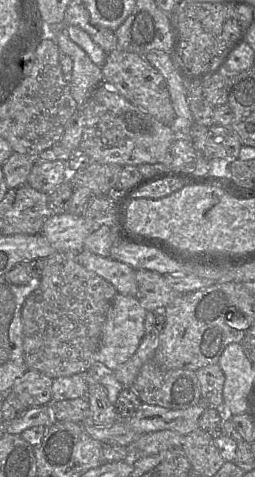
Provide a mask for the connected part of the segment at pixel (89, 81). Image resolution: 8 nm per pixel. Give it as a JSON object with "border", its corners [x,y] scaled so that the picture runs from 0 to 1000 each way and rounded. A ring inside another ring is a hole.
{"border":[[[259,59],[220,69],[216,88],[224,90],[239,111],[255,111],[278,119],[286,128],[282,166],[275,172],[275,193],[306,222],[329,220],[369,189],[404,174],[400,140],[380,138],[306,92],[286,88]]]}

